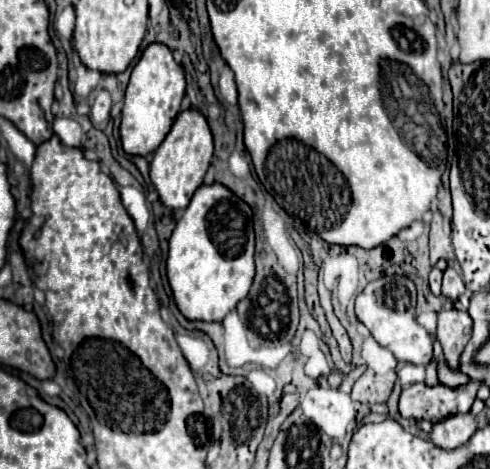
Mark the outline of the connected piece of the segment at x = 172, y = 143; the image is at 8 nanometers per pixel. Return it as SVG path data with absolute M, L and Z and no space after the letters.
M193 108L179 112L179 116L171 126L171 132L155 150L151 162L151 182L163 206L171 208L173 212L189 206L195 190L203 184L203 176L207 174L211 156L213 156L213 136L203 114Z

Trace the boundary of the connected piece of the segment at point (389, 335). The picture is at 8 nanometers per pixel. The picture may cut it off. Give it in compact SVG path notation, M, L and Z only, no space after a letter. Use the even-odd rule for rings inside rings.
M383 276L379 280L369 282L355 300L355 314L359 322L363 322L369 328L371 336L383 348L389 348L397 360L425 366L433 358L433 340L425 332L425 328L417 324L415 308L405 304L405 302L415 302L411 284L413 282L407 276Z

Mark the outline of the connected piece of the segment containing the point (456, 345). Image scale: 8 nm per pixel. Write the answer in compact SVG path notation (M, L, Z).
M453 308L439 312L437 338L443 346L443 354L451 370L457 370L457 358L471 340L471 328L473 328L473 320L467 312Z

